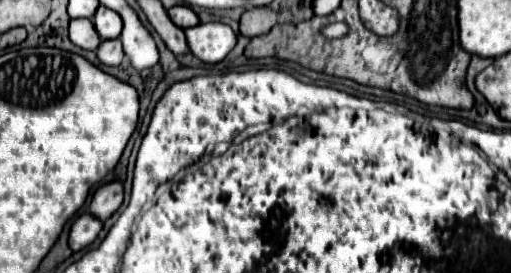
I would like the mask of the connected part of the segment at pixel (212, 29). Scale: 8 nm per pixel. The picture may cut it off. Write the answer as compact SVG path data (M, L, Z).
M199 23L185 31L189 51L203 63L219 63L235 47L237 35L225 23Z

